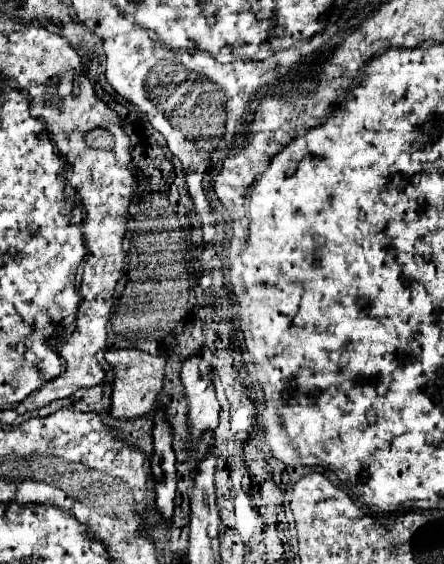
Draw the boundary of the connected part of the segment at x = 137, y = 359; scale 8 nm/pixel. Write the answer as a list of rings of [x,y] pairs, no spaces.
[[[113,350],[113,352],[105,352],[105,360],[115,370],[113,394],[111,394],[111,416],[121,420],[133,420],[153,412],[157,394],[161,392],[163,386],[165,356],[151,356],[141,350]]]

